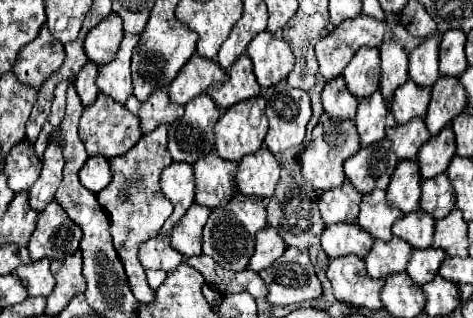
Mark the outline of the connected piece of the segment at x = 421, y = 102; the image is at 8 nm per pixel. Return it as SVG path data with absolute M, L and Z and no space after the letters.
M411 79L403 83L391 103L391 113L397 123L407 123L413 117L425 117L431 101L431 89L417 87Z

